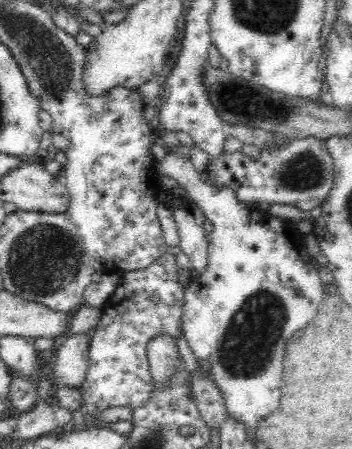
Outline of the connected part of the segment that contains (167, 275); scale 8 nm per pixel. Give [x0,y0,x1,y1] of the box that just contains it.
[78,250,185,422]

